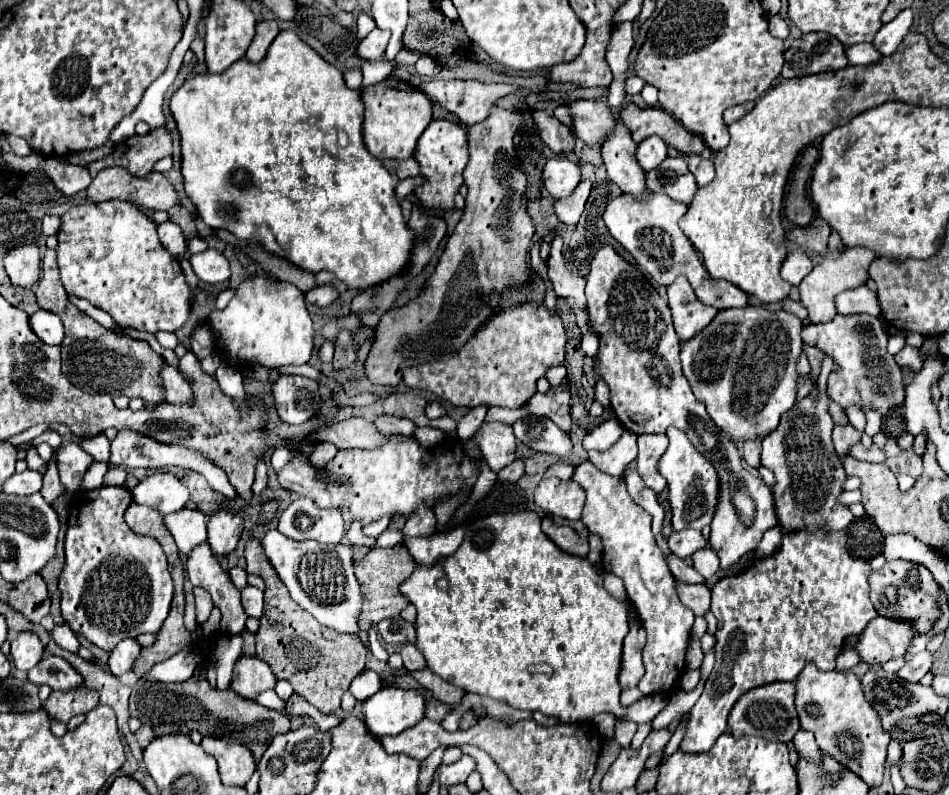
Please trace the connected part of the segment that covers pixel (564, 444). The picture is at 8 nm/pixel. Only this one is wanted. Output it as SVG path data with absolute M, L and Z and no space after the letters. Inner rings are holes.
M526 416L514 422L514 434L526 446L554 456L568 456L572 450L570 436L562 432L554 422L548 418Z

